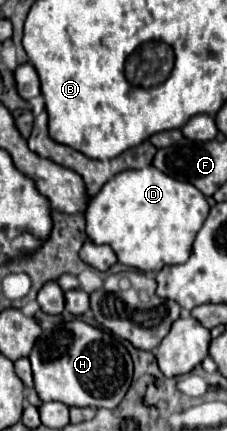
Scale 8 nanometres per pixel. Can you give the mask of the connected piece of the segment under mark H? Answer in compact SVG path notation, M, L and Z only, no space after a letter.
M72 320L56 330L44 330L30 352L30 364L34 374L34 386L42 402L62 402L66 406L90 406L90 408L116 408L126 396L132 382L132 358L124 344L110 332L102 332L94 326L86 326L80 320Z

